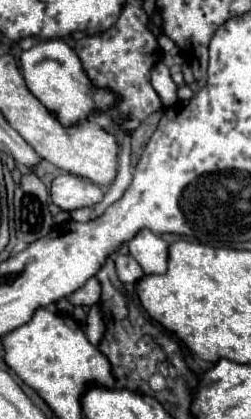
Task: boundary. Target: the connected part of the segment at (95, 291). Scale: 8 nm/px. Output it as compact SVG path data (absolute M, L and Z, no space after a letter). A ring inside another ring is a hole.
M96 277L88 279L88 283L84 287L80 287L76 293L70 295L70 301L74 305L84 305L84 307L90 307L90 305L96 305L100 301L100 295L102 295L102 287L100 287L100 281Z

